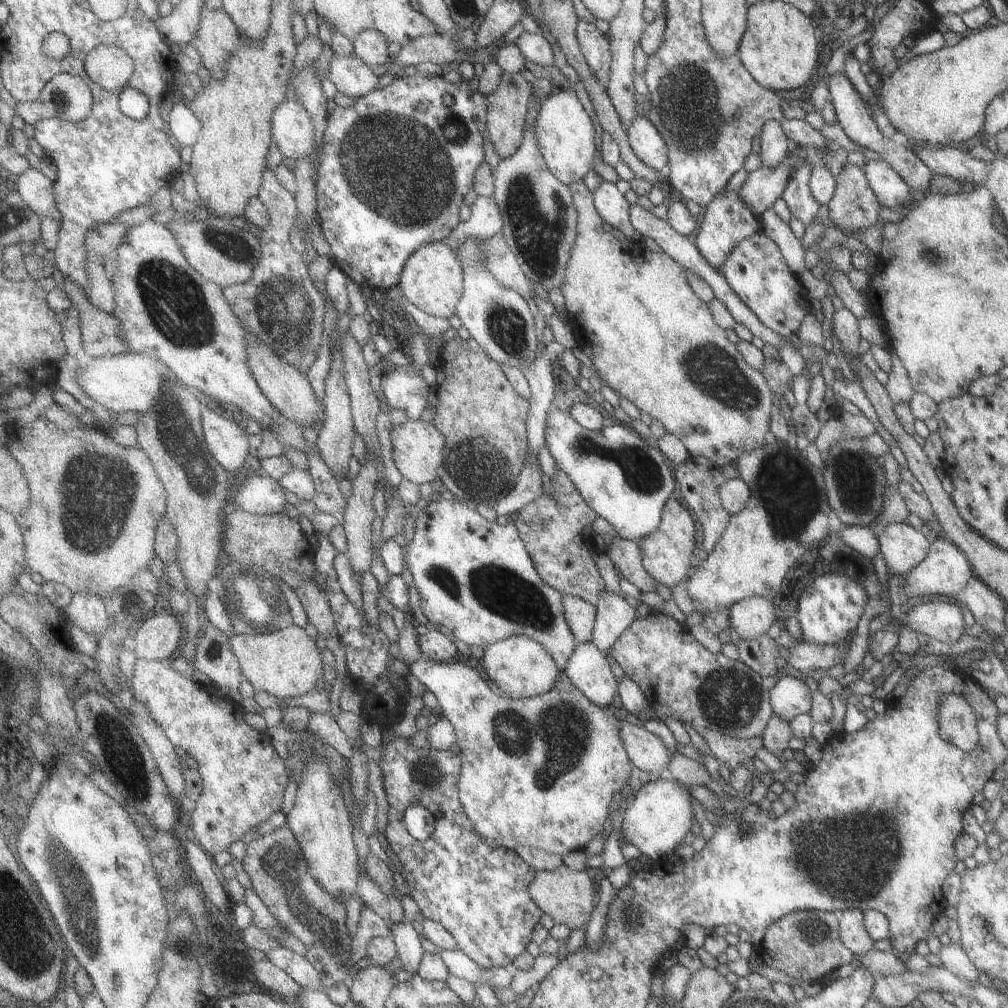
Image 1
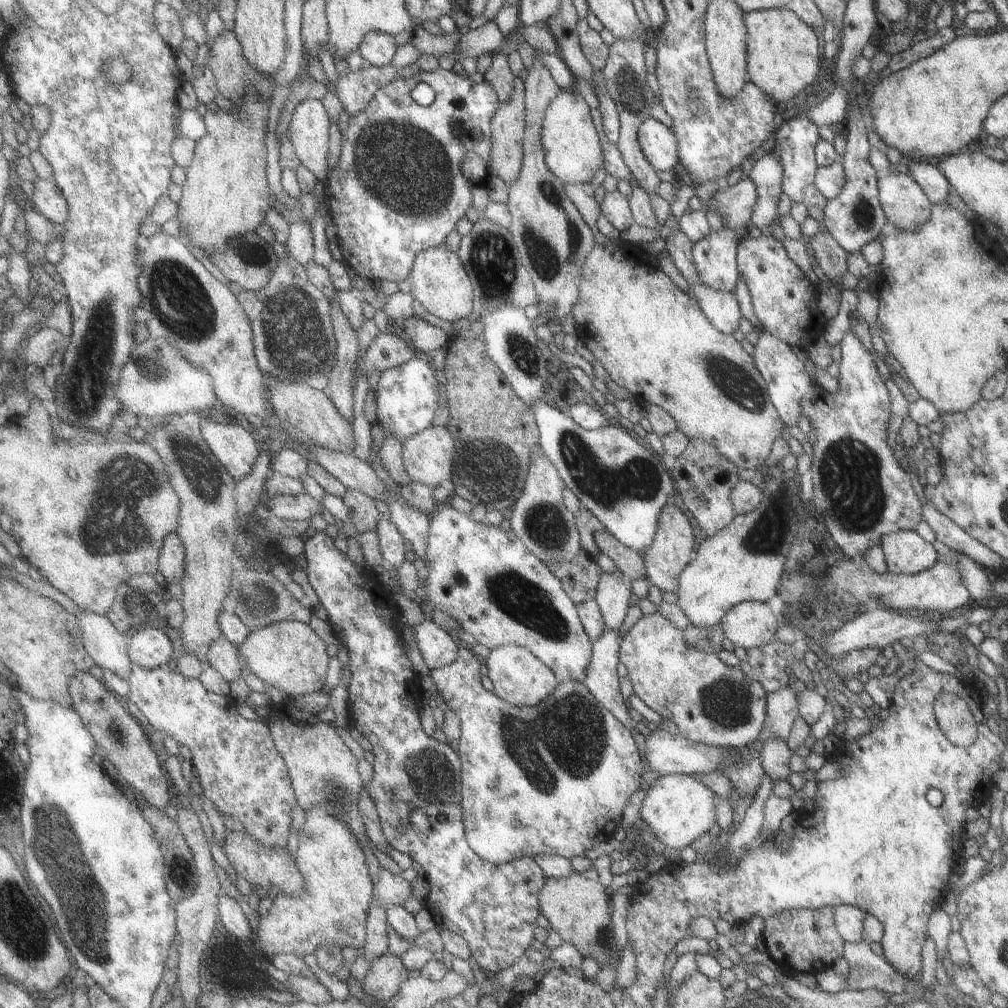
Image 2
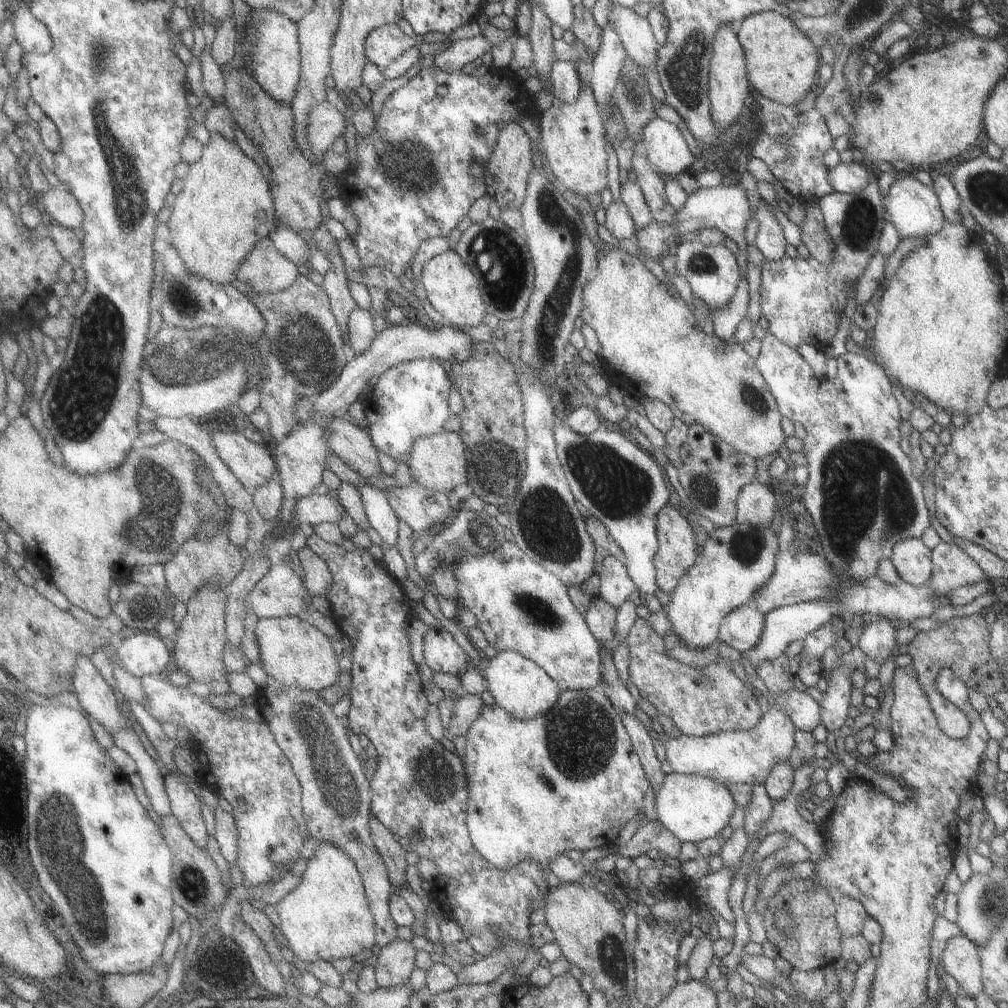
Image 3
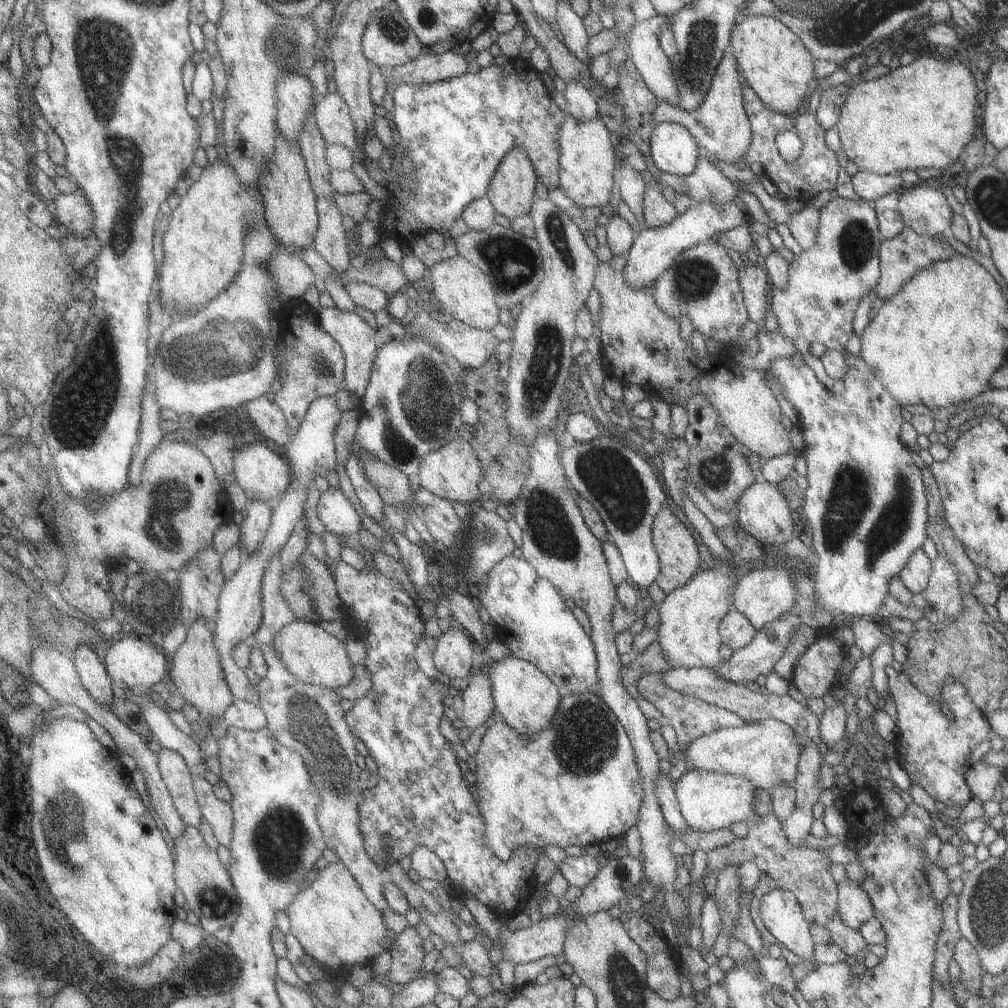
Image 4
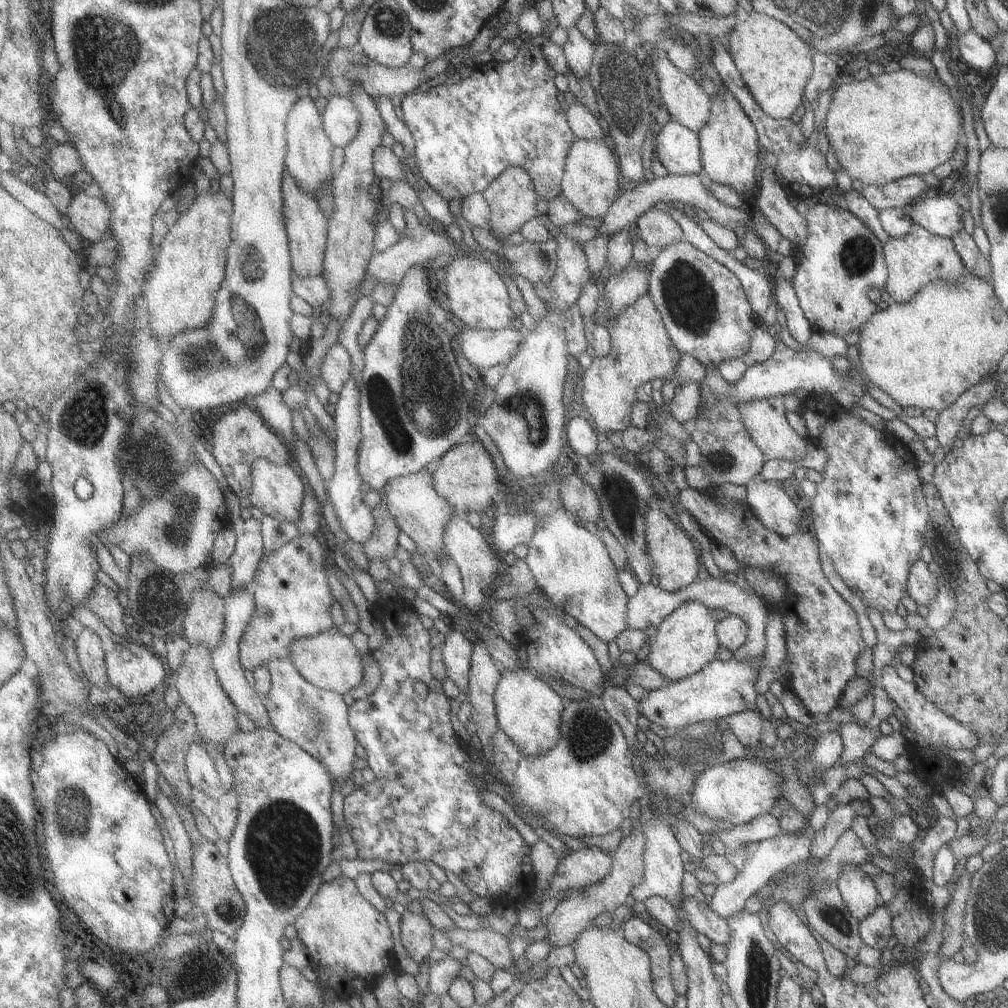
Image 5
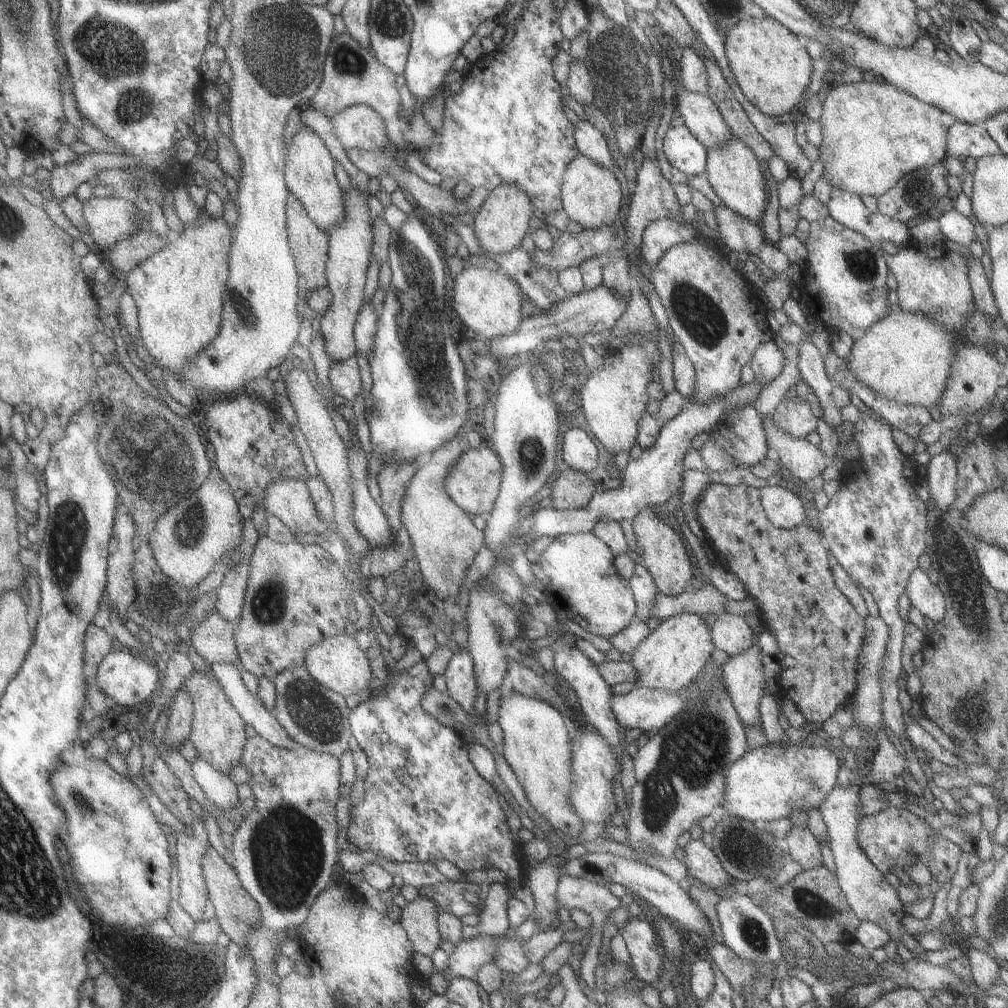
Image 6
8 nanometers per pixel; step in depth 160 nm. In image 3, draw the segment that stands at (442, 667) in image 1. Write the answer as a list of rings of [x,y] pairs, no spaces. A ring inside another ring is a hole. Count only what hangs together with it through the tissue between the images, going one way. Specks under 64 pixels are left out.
[[[597,682],[595,686],[591,686],[589,689],[561,691],[559,696],[557,696],[555,705],[548,713],[541,714],[540,717],[529,718],[528,720],[512,717],[497,704],[484,705],[484,710],[481,710],[481,717],[477,718],[476,722],[473,722],[473,726],[469,728],[469,733],[464,736],[466,742],[464,768],[466,779],[468,780],[469,836],[477,852],[497,869],[509,869],[528,859],[539,863],[544,868],[544,871],[548,873],[547,864],[553,858],[562,855],[565,850],[580,850],[583,852],[592,848],[613,845],[619,831],[642,808],[645,791],[650,786],[647,776],[639,763],[639,758],[631,747],[629,736],[623,724],[621,724],[621,720],[619,720],[619,715],[611,705],[611,702],[609,702],[609,698],[606,698],[605,694],[603,694],[600,682]]]

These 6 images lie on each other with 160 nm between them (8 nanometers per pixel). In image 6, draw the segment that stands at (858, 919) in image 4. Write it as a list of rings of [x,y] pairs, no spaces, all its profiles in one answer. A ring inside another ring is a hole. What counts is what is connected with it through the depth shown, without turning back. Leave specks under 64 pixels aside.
[[[835,785],[828,795],[823,798],[818,806],[821,820],[826,826],[828,836],[829,850],[833,856],[835,865],[835,878],[848,907],[856,914],[860,921],[869,921],[883,926],[891,940],[895,943],[899,942],[909,950],[914,958],[921,961],[924,950],[917,941],[911,937],[904,929],[899,920],[903,918],[903,903],[897,897],[897,891],[885,881],[883,873],[879,872],[867,855],[860,849],[856,839],[856,828],[864,814],[858,807],[858,795],[860,794],[859,785],[849,785],[846,787],[838,787]]]

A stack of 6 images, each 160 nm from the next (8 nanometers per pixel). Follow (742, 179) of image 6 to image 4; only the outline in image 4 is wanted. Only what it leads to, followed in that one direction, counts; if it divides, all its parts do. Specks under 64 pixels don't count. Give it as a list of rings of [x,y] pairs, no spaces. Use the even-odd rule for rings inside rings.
[[[727,50],[714,68],[708,91],[696,109],[681,115],[676,106],[656,99],[655,108],[651,114],[652,121],[655,124],[671,121],[684,126],[695,139],[701,155],[715,166],[718,160],[736,163],[745,154],[751,142],[750,124],[742,105],[741,87],[735,59]]]

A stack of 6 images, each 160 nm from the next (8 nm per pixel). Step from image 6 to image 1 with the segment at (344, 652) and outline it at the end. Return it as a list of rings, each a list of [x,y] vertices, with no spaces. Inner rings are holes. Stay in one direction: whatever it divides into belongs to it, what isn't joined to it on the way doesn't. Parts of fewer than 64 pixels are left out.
[[[293,624],[260,635],[237,633],[231,637],[230,643],[245,678],[255,689],[279,698],[295,698],[311,692],[313,688],[319,689],[317,682],[323,676],[323,656],[305,627]]]

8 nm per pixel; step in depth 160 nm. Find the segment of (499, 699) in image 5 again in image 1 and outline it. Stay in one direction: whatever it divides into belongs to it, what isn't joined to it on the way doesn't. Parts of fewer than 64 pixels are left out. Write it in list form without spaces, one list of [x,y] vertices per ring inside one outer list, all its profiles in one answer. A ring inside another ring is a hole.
[[[511,635],[486,647],[480,664],[485,666],[489,678],[501,694],[514,699],[547,693],[561,673],[541,643],[521,635]]]

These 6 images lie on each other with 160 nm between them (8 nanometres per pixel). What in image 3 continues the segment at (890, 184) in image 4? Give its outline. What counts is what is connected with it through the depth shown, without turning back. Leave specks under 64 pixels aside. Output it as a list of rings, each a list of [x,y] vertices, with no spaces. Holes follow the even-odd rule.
[[[856,160],[852,163],[841,163],[827,170],[827,182],[832,191],[837,193],[857,192],[867,184],[867,174],[862,164]]]

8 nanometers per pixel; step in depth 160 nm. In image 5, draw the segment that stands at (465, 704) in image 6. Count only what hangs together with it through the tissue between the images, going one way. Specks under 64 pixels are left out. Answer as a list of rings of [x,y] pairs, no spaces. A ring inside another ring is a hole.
[[[455,626],[447,632],[445,637],[442,647],[447,676],[455,682],[461,692],[466,693],[470,683],[474,645]]]

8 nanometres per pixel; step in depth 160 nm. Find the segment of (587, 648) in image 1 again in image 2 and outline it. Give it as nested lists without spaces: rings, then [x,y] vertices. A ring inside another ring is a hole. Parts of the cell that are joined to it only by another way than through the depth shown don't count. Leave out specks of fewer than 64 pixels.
[[[618,628],[605,629],[592,642],[592,651],[587,663],[583,686],[603,705],[628,731],[637,730],[637,723],[629,717],[627,706],[618,689],[616,664],[622,641]]]

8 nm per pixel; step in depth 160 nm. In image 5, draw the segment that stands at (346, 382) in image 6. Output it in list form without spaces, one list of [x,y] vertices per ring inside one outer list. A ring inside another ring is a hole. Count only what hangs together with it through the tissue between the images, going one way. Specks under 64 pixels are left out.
[[[336,343],[326,354],[322,361],[321,378],[328,384],[332,392],[340,393],[346,382],[352,377],[353,360],[347,350]]]

